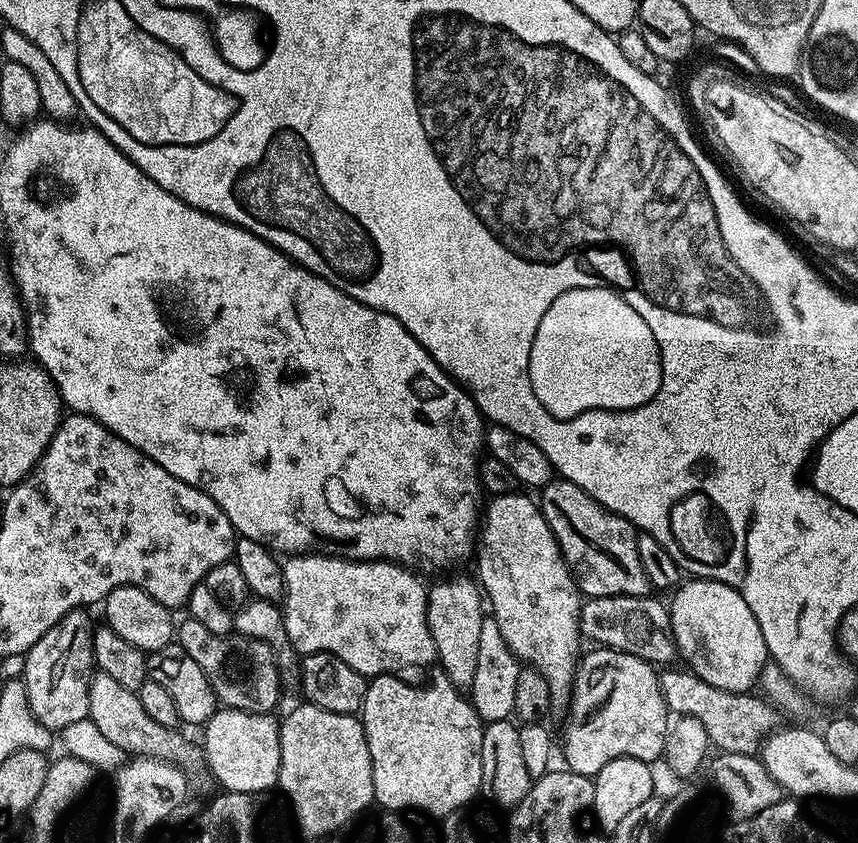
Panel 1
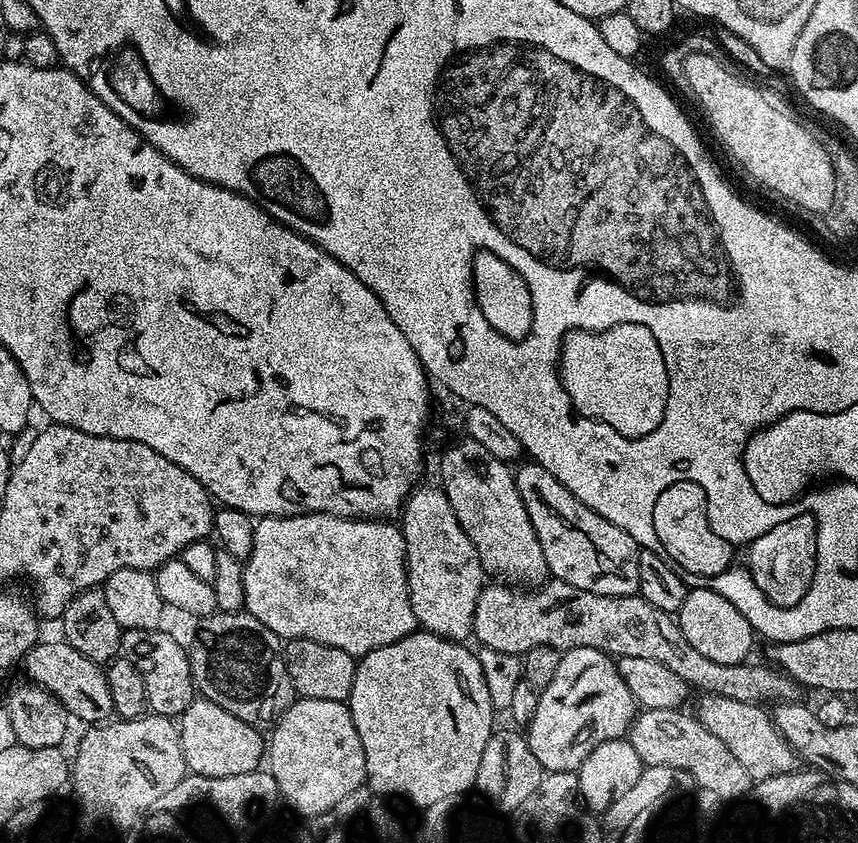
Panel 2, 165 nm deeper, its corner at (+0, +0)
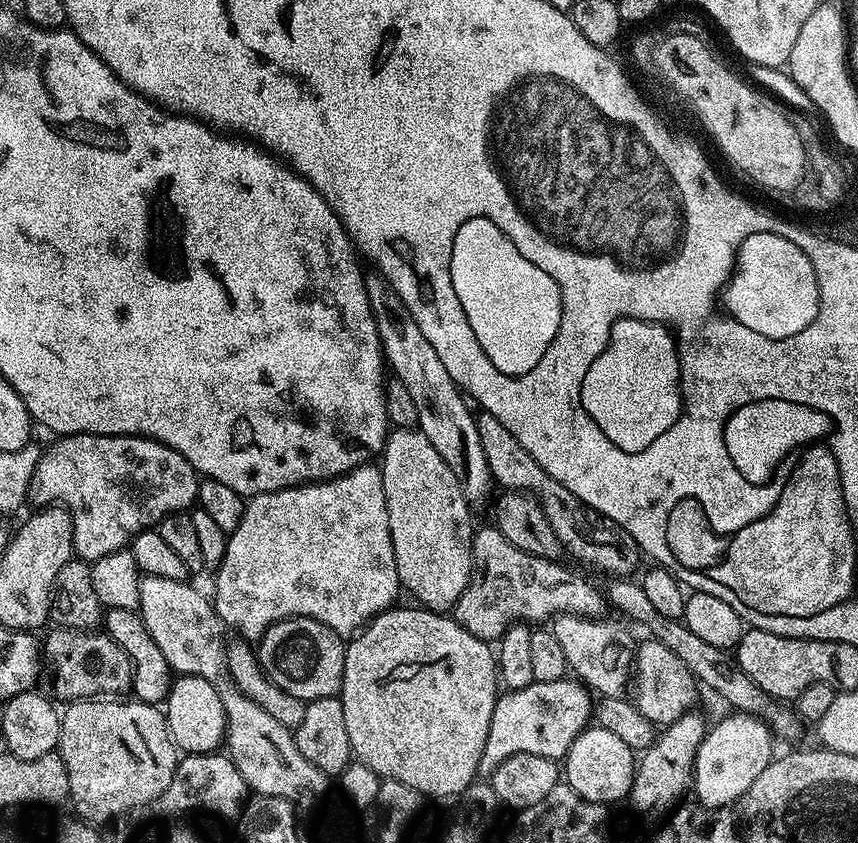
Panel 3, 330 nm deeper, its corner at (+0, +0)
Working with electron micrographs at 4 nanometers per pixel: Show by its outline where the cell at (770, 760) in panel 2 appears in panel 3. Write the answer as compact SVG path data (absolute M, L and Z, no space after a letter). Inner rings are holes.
M648 638L634 652L634 692L635 688L636 709L654 726L663 726L674 722L683 712L693 707L692 695L698 689L698 681L682 662L682 658L674 654L674 650L666 650L660 640Z

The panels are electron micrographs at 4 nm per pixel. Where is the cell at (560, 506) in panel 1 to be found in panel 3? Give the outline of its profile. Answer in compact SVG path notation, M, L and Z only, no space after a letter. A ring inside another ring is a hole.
M481 411L476 416L478 426L478 442L482 442L482 454L486 454L486 462L492 471L493 481L506 490L517 490L532 493L540 501L540 509L546 514L554 534L559 538L565 553L569 552L576 560L597 568L600 572L609 572L612 578L628 578L633 575L632 571L642 561L640 547L634 542L634 538L622 526L613 524L604 516L599 516L593 508L586 508L580 499L562 482L550 478L530 454L526 454L522 442L494 418L494 414Z

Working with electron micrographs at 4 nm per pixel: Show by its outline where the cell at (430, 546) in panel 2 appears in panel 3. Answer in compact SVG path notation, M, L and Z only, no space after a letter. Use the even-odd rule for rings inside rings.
M419 427L396 428L395 430L389 431L388 439L384 441L382 459L384 459L384 461L379 461L378 467L382 474L382 490L386 494L386 514L390 518L390 538L394 542L394 562L398 570L401 589L404 589L406 592L409 591L413 598L416 599L413 601L415 601L417 605L428 608L431 612L447 613L456 605L458 598L462 598L466 586L472 580L473 509L470 507L468 499L464 496L464 491L458 482L458 478L454 474L454 470L450 470L450 466L446 466L446 462L442 460L442 454L438 454L438 450L434 450L430 438L426 438L426 434L422 434Z

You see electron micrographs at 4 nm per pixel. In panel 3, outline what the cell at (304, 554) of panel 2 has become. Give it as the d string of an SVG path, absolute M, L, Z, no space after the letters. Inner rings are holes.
M365 462L342 476L334 476L319 482L295 484L292 488L283 488L273 492L263 492L251 497L245 503L242 522L230 533L227 533L228 545L226 554L222 558L219 568L215 569L216 596L214 605L222 625L236 631L240 638L259 638L271 624L278 620L285 620L291 616L309 616L334 630L342 638L351 638L373 620L379 612L384 612L397 603L396 595L402 592L398 570L394 562L394 542L390 538L390 518L386 514L386 494L382 490L382 474L375 463Z

